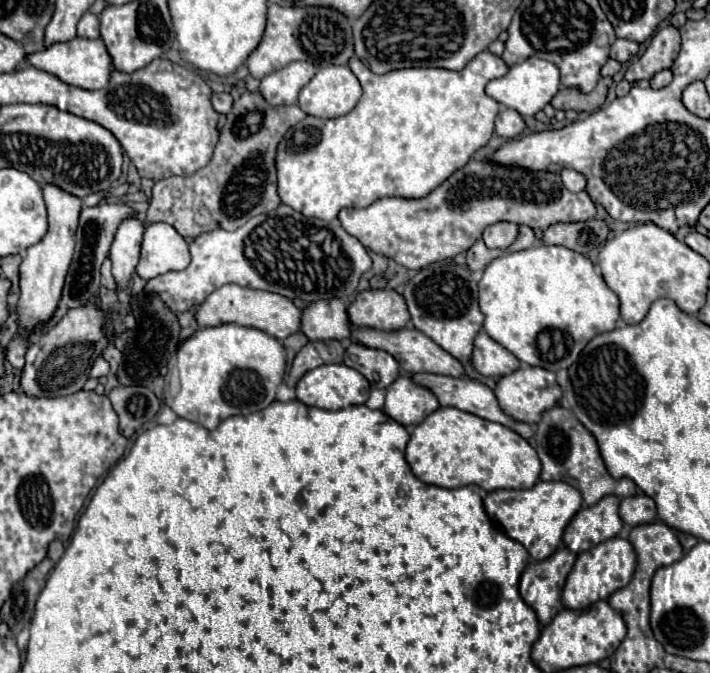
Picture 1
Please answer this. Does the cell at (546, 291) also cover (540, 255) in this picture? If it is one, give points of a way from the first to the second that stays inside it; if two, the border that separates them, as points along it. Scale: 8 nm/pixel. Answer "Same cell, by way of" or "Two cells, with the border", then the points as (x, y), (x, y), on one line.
Same cell, by way of (544, 269)

